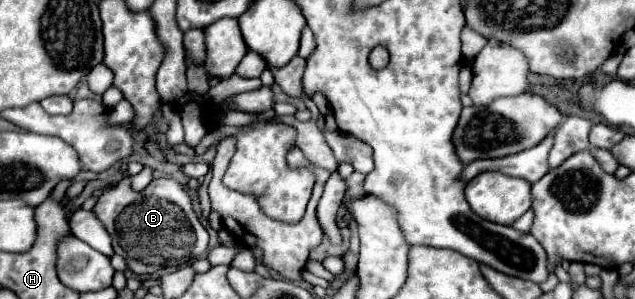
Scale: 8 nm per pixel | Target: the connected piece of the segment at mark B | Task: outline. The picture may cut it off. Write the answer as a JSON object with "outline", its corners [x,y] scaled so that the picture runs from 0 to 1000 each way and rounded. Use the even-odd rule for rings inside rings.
{"outline":[[[197,592],[181,625],[169,632],[162,652],[156,652],[156,666],[146,692],[146,712],[153,719],[153,732],[162,746],[162,759],[175,786],[178,839],[197,866],[200,893],[213,920],[244,913],[247,900],[257,900],[260,886],[291,886],[304,860],[313,860],[326,839],[326,813],[329,813],[326,766],[320,759],[310,712],[304,706],[304,672],[301,672],[298,645],[291,639],[291,625],[269,592],[241,599],[238,619],[228,625],[225,639],[209,639],[206,599]]]}

